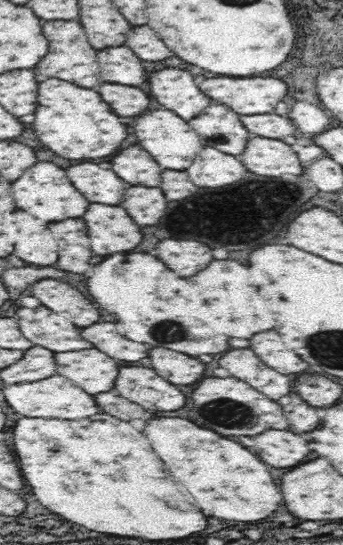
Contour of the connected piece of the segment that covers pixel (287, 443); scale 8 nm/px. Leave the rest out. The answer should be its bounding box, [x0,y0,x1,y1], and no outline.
[235,430,309,468]

